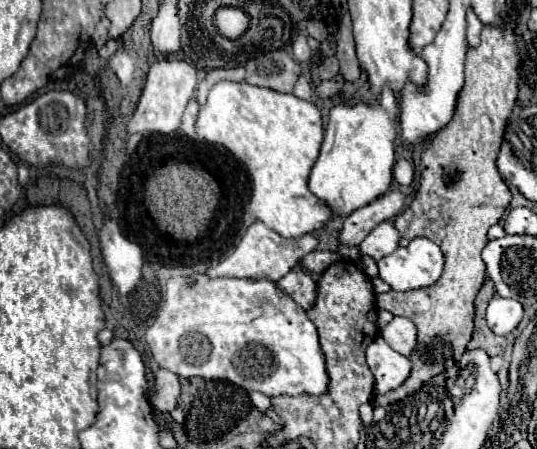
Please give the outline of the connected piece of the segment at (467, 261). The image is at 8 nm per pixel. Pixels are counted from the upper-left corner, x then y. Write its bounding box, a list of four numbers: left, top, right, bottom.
[376,24,518,406]

